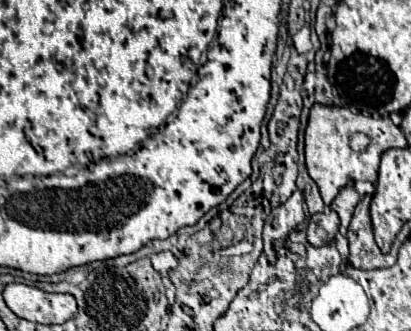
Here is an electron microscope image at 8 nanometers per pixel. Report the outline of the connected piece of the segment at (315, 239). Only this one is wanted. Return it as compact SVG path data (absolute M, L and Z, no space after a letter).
M334 210L314 214L308 222L306 240L310 242L310 246L324 246L334 240L334 236L338 234L338 226L340 226L340 218Z

